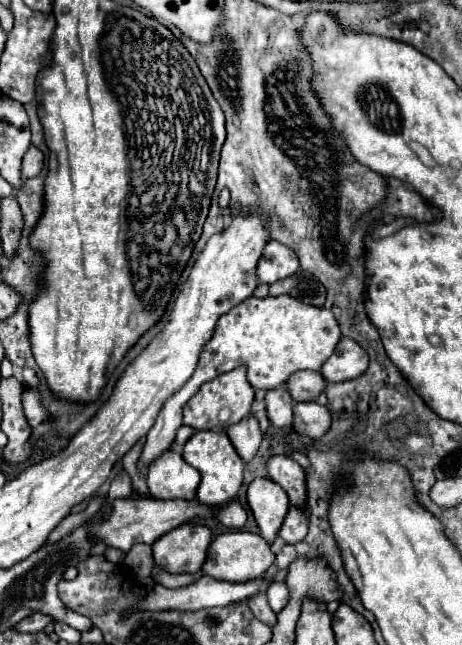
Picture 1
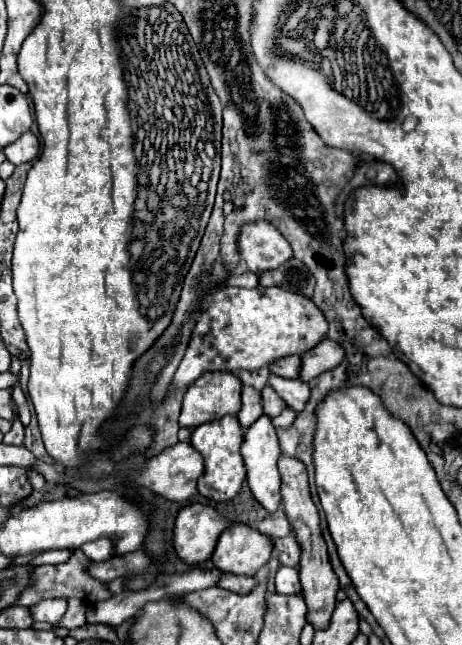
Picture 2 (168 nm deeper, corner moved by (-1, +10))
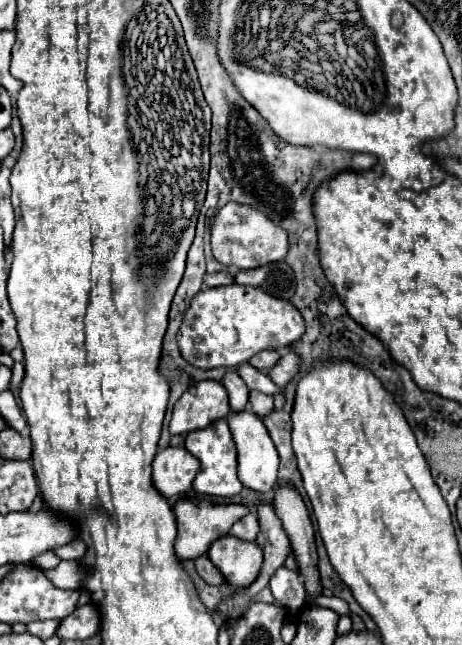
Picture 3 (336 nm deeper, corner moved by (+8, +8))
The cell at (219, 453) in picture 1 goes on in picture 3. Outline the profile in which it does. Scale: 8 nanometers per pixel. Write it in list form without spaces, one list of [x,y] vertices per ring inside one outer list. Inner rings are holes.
[[[217,419],[213,425],[191,431],[185,437],[185,449],[201,461],[201,471],[193,481],[193,489],[201,495],[215,495],[215,497],[233,497],[243,489],[243,483],[237,477],[237,449],[227,425],[227,419]]]

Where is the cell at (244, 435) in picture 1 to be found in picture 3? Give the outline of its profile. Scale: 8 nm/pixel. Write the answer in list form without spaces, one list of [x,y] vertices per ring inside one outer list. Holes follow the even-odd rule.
[[[227,371],[221,379],[223,387],[229,393],[229,403],[231,403],[231,411],[243,411],[247,407],[249,401],[249,389],[243,383],[243,379],[235,373],[235,371]]]

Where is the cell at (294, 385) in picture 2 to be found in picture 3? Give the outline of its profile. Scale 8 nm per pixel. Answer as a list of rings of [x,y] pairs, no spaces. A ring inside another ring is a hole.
[[[249,363],[239,365],[237,367],[237,373],[239,373],[239,377],[245,381],[245,385],[249,389],[257,389],[257,391],[267,393],[267,395],[275,395],[275,393],[281,393],[283,391],[281,387],[277,387],[275,383],[271,383],[271,379],[267,375],[263,375],[259,369],[251,367]]]

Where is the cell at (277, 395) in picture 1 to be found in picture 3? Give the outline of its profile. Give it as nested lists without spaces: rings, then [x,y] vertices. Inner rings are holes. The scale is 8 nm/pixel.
[[[251,391],[249,393],[249,409],[259,415],[265,417],[273,411],[273,397],[271,395],[263,395],[261,391]]]

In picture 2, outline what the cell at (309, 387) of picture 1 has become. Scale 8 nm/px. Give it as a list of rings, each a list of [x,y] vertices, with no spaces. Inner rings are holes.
[[[298,355],[282,357],[282,359],[278,359],[270,365],[270,371],[278,377],[284,377],[284,379],[298,379],[298,375],[300,375],[300,357]]]

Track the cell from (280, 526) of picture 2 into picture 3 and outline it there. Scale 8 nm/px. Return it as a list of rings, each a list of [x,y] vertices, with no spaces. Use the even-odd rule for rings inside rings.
[[[249,513],[243,519],[239,519],[229,531],[229,535],[237,537],[237,539],[245,539],[245,541],[255,541],[257,533],[259,533],[259,523],[257,523],[255,513]]]

